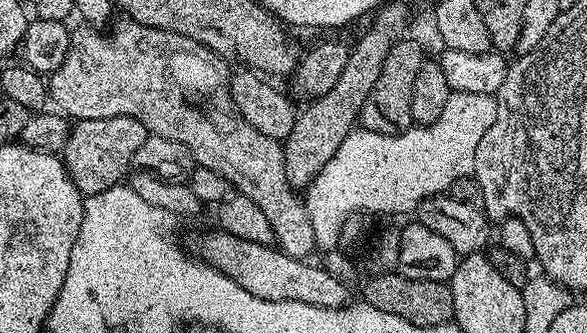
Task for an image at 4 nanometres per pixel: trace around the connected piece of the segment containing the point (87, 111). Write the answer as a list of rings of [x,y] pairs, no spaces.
[[[129,18],[119,21],[118,25],[113,25],[111,36],[90,26],[83,27],[83,32],[73,33],[65,62],[48,76],[48,96],[53,107],[75,121],[135,116],[149,135],[184,142],[184,146],[192,150],[197,167],[216,170],[216,174],[224,177],[241,195],[252,198],[252,202],[268,214],[277,247],[284,254],[309,257],[309,252],[315,251],[315,244],[306,201],[288,182],[283,145],[268,138],[268,134],[260,134],[256,126],[244,122],[244,114],[240,114],[230,93],[231,65],[210,48],[184,34],[149,28]]]

